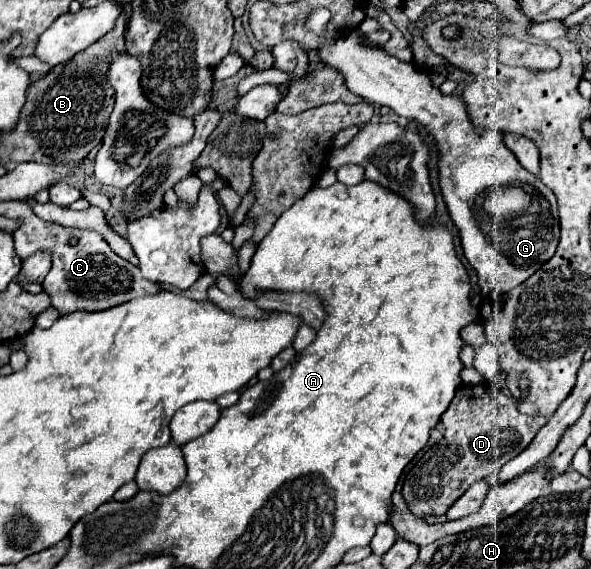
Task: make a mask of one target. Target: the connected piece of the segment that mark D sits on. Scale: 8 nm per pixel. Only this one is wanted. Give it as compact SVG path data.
M495 382L457 390L453 402L441 416L445 434L439 444L431 446L419 462L407 472L403 482L403 498L415 516L445 514L447 508L475 482L497 474L505 462L521 454L535 438L541 426L547 424L543 416L527 416L517 410L513 396L505 394Z

